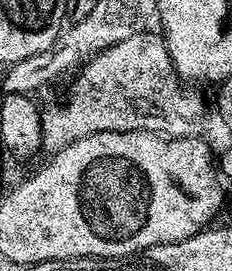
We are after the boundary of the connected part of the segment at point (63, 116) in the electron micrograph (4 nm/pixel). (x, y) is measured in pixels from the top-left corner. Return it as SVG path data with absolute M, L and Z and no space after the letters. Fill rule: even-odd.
M146 30L131 34L131 38L123 38L123 42L115 42L110 48L104 48L97 55L89 57L76 69L77 77L70 82L65 97L58 104L44 105L41 108L41 142L46 153L58 152L60 148L66 148L79 138L87 138L100 132L154 132L156 136L170 138L201 136L204 133L205 119L209 116L205 100L193 89L196 87L186 86L177 75L164 35L154 32Z

